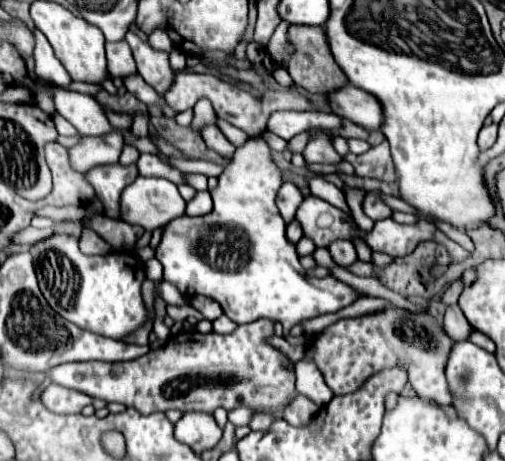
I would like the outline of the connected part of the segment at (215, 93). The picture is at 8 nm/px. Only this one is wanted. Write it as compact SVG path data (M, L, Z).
M178 71L176 73L176 81L174 85L170 87L170 91L166 93L166 103L176 111L176 113L182 113L186 109L192 109L196 105L198 99L208 99L216 111L216 115L224 121L228 121L230 125L246 131L250 137L260 137L264 131L266 131L266 123L268 123L268 117L274 113L274 111L280 111L280 109L294 109L294 111L316 111L316 107L304 97L298 93L298 87L292 85L284 91L272 91L272 89L266 89L264 97L262 99L256 99L252 97L248 91L228 83L228 81L222 81L214 75L200 75L200 73L188 73L188 71Z

